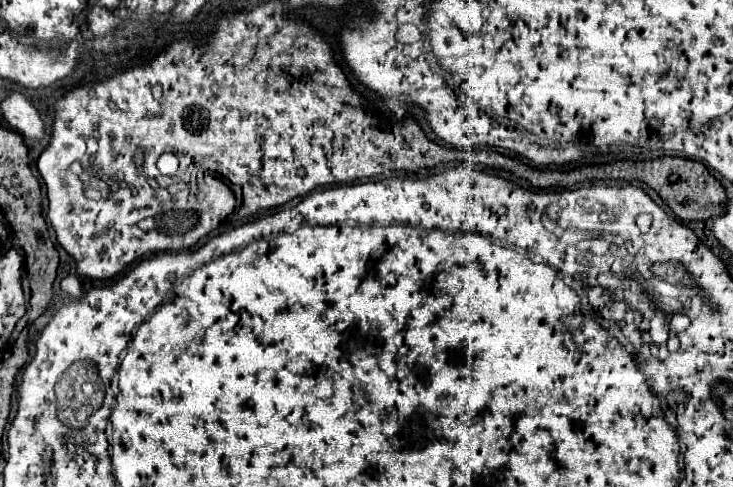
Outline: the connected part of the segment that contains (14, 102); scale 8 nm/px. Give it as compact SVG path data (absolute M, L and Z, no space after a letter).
M9 92L1 102L1 112L11 128L27 138L41 140L45 136L45 124L37 110L19 92Z

